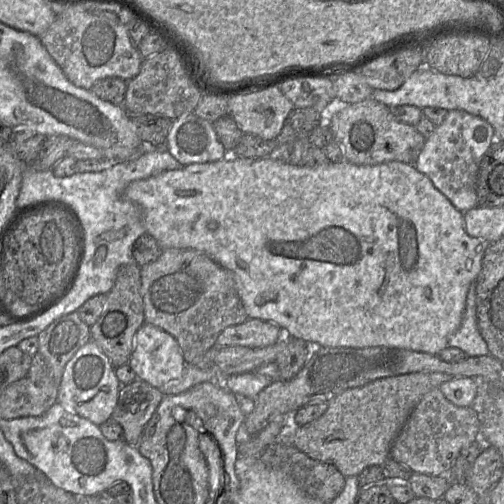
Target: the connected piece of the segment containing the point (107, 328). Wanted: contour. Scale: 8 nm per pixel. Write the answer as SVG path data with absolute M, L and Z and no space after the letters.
M135 262L120 266L114 284L106 295L104 309L98 320L90 326L90 339L110 359L114 368L129 362L134 350L136 332L145 323L140 289L140 266Z

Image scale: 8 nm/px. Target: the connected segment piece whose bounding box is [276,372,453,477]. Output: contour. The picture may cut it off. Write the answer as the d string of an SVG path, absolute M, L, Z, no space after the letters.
M416 372L347 389L328 402L322 416L304 426L290 426L276 438L276 443L294 445L310 458L334 465L344 477L357 476L365 468L382 466L391 459L392 443L417 403L427 392L452 378L441 372Z

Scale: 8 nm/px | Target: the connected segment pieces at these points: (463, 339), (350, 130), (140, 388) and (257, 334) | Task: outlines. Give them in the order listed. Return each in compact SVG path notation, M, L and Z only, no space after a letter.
M474 283L471 284L467 294L460 327L451 335L448 345L462 350L467 356L482 356L489 353L487 343L481 336L477 325Z
M369 98L342 105L330 120L334 140L342 145L347 161L356 165L376 165L400 161L414 165L426 139L415 126L399 121L385 104Z
M137 378L120 387L111 418L122 426L127 444L138 446L145 425L163 397L161 390Z
M248 318L245 322L227 327L217 338L219 346L244 346L250 349L271 346L278 342L284 333L271 322Z

